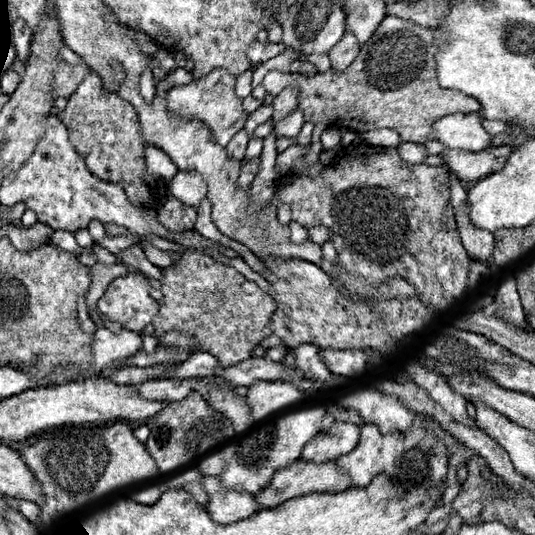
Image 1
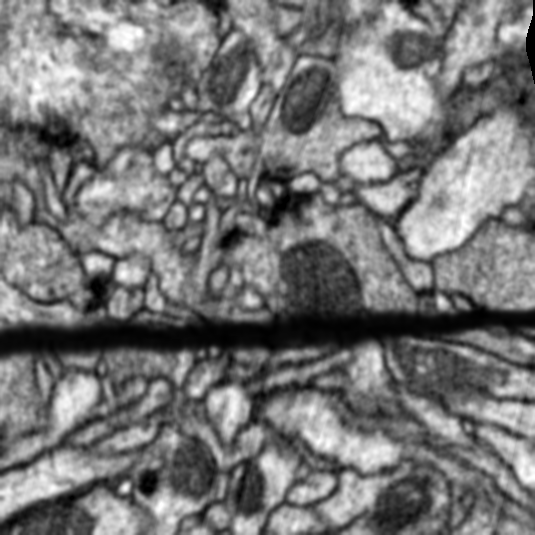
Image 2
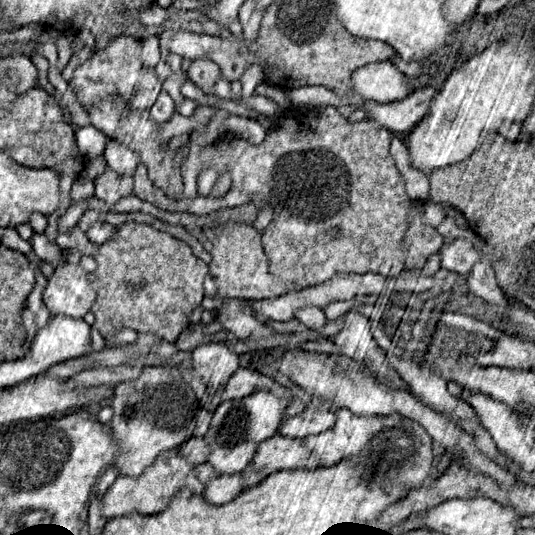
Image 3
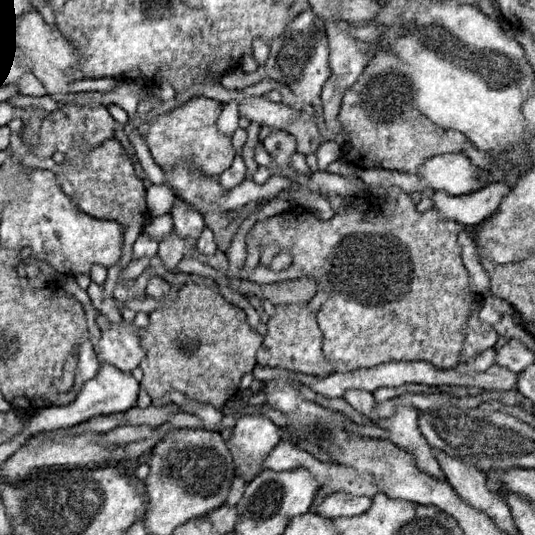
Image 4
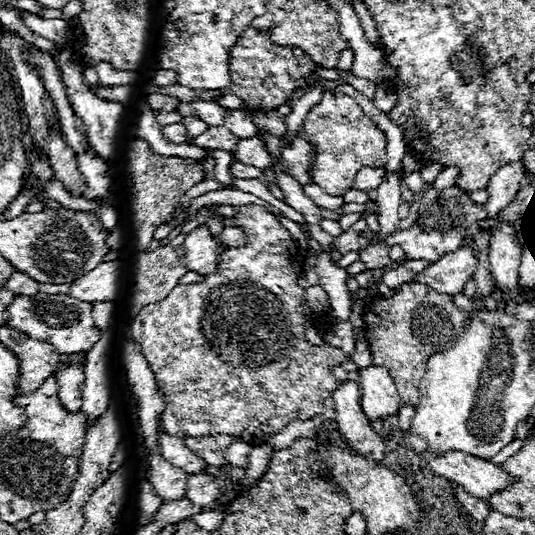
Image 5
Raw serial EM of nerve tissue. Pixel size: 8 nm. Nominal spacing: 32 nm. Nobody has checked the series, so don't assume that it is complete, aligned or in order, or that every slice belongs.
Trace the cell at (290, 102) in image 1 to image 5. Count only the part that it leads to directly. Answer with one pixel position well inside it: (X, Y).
(357, 238)

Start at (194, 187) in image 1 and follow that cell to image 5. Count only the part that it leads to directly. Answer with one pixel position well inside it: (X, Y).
(252, 153)

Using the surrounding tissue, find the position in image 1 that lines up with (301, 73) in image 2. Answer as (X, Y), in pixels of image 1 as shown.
(389, 33)

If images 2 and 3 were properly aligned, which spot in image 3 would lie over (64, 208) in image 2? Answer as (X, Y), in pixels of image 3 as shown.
(64, 79)

